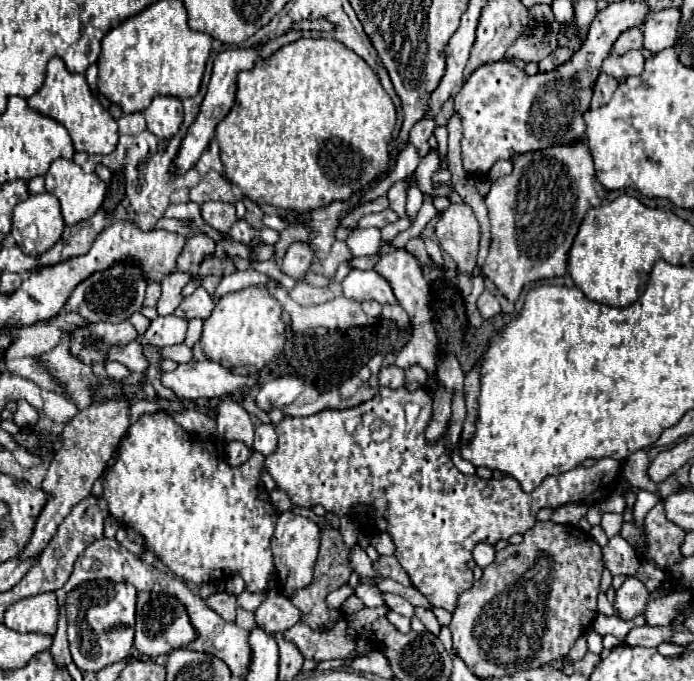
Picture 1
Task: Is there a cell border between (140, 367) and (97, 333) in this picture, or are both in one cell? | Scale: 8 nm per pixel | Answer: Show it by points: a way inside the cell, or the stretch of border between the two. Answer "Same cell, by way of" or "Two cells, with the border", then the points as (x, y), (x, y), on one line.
Two cells, with the border (108, 362), (107, 353), (113, 345), (126, 345), (130, 342), (133, 342), (134, 340), (137, 340)

